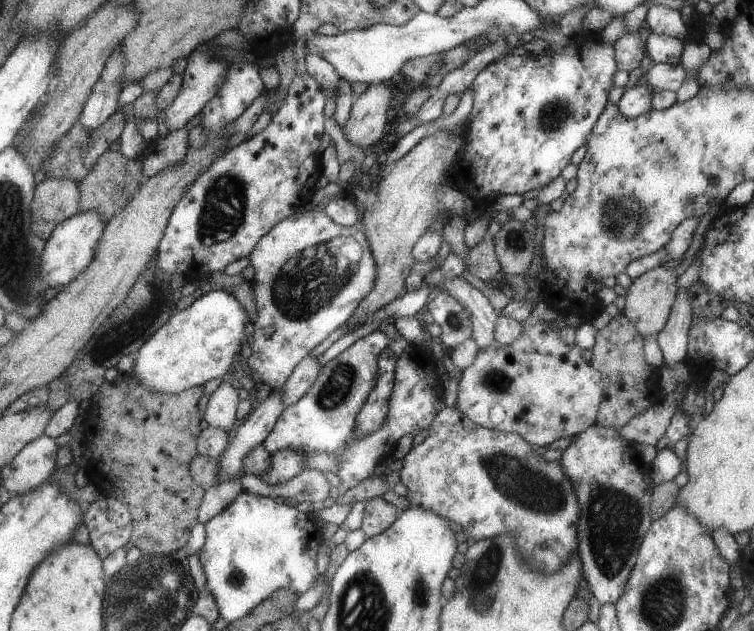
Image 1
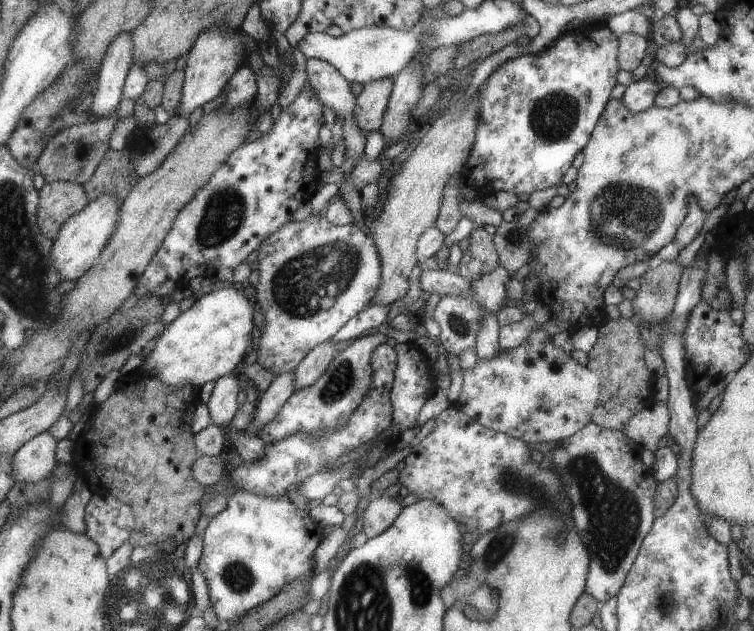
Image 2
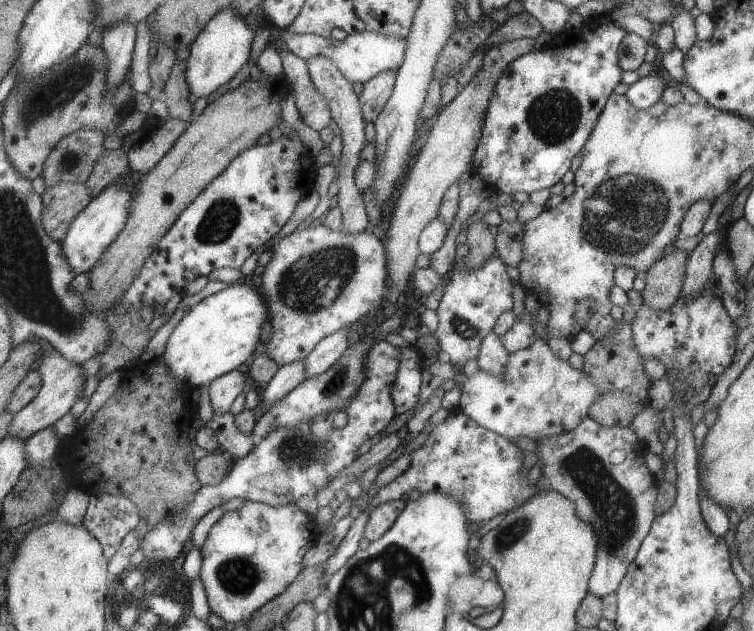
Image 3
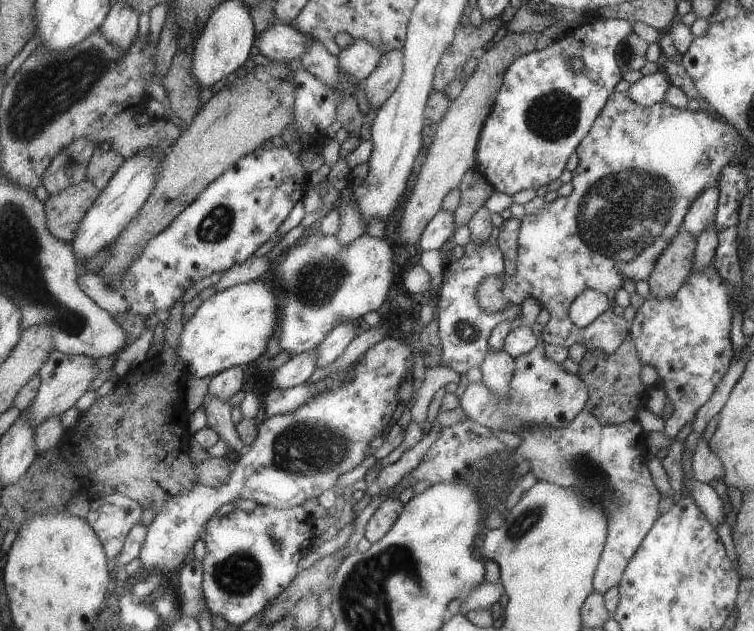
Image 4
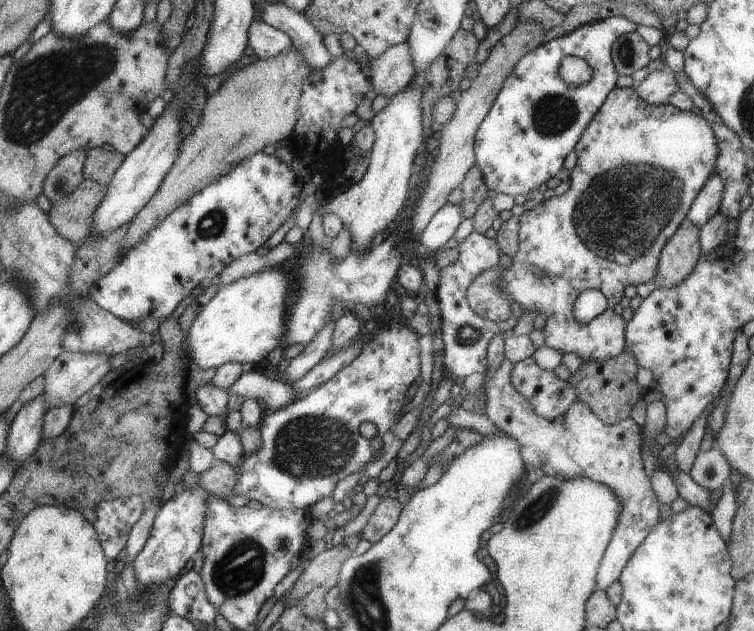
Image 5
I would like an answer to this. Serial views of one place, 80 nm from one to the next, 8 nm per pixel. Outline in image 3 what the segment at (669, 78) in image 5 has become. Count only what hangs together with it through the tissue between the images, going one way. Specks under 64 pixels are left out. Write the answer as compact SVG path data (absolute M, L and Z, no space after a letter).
M648 74L630 84L624 95L636 109L646 109L660 100L668 82L663 74Z

